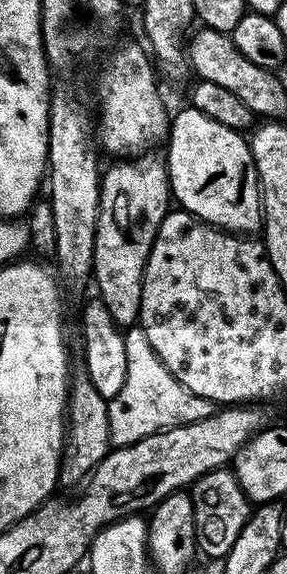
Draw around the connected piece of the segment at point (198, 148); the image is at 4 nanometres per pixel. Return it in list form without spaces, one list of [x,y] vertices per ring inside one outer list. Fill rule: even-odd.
[[[184,109],[178,114],[174,113],[169,124],[167,169],[172,197],[181,201],[178,202],[180,209],[194,214],[200,222],[238,236],[256,235],[263,226],[261,185],[257,182],[257,169],[246,135],[242,131],[227,128],[227,124],[219,124],[219,120],[211,120],[211,116],[203,116],[203,112]]]

